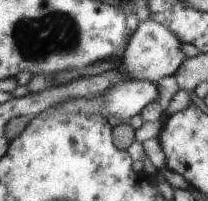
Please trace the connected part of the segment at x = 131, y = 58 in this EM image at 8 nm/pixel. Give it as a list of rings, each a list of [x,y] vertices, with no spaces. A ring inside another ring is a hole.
[[[148,18],[140,21],[138,28],[132,34],[125,56],[117,65],[129,78],[157,84],[161,78],[176,74],[187,60],[186,54],[182,51],[183,44],[174,31]]]

